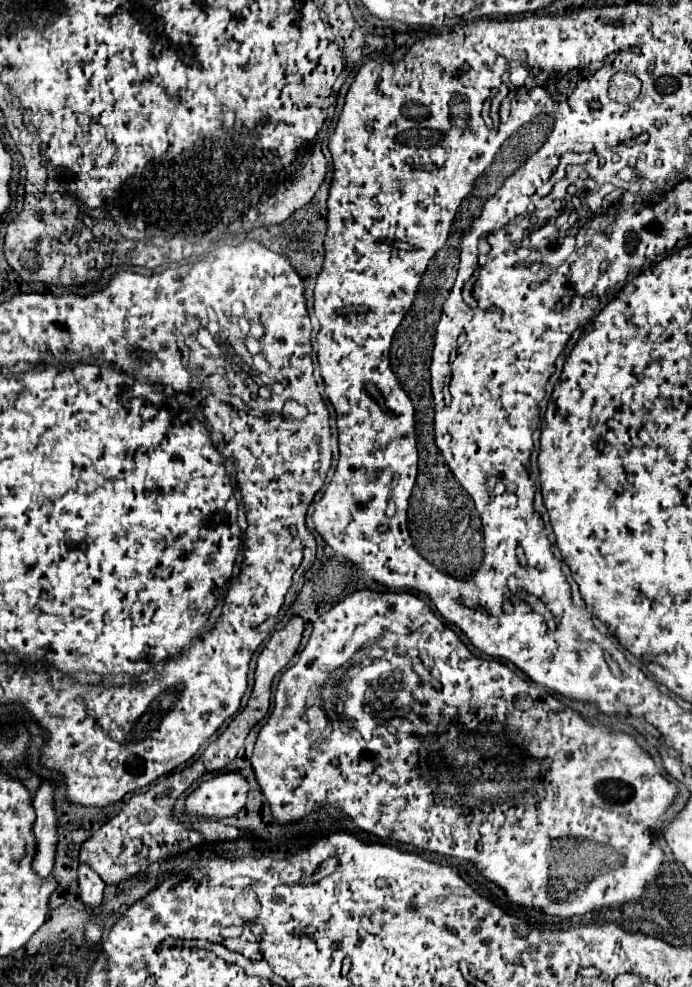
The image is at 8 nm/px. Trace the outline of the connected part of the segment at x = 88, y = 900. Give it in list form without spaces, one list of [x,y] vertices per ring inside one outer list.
[[[90,865],[78,867],[78,883],[80,883],[80,897],[88,907],[98,907],[102,903],[102,891],[106,883],[100,879],[96,871],[92,871]]]

